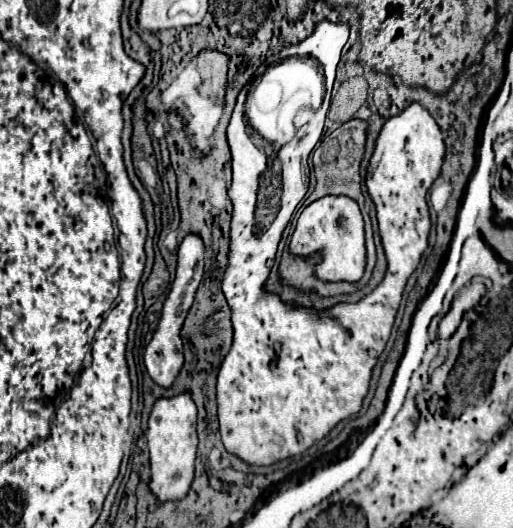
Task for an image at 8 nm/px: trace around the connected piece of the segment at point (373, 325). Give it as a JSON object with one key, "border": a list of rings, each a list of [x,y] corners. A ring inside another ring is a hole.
{"border":[[[324,19],[314,25],[312,35],[304,41],[288,45],[280,53],[266,59],[270,62],[260,65],[253,75],[255,77],[240,91],[226,129],[232,153],[232,185],[228,195],[234,205],[234,213],[222,293],[232,309],[234,343],[218,373],[218,421],[226,451],[238,455],[250,465],[272,465],[280,459],[300,455],[328,435],[338,421],[360,411],[362,399],[368,393],[372,367],[388,343],[406,281],[416,271],[420,257],[428,247],[430,213],[426,193],[440,175],[446,147],[440,127],[432,115],[420,103],[410,103],[400,115],[386,119],[382,125],[366,175],[366,189],[376,205],[380,239],[388,261],[382,283],[378,283],[374,291],[358,303],[338,303],[324,311],[292,307],[282,303],[278,293],[264,289],[270,275],[268,261],[274,261],[282,233],[310,185],[308,157],[324,131],[324,119],[330,105],[328,97],[348,35],[350,27],[346,23],[332,23]],[[294,55],[316,57],[320,61],[320,67],[324,69],[324,103],[320,103],[320,109],[316,111],[308,105],[298,109],[294,115],[296,135],[284,143],[278,139],[270,143],[248,123],[246,97],[256,79],[264,75],[270,65]],[[255,132],[263,139],[261,149],[254,145]],[[272,145],[284,145],[276,153],[282,161],[282,205],[276,209],[276,233],[254,233],[260,179],[268,171],[264,151],[272,153]]]}

